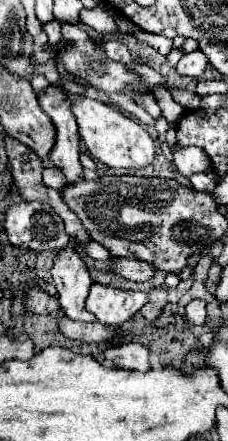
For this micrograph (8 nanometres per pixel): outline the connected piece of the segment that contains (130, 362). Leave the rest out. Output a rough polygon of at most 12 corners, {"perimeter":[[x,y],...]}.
{"perimeter":[[140,343],[106,349],[108,363],[130,371],[150,371],[150,351]]}

